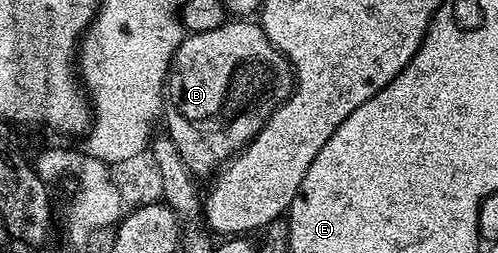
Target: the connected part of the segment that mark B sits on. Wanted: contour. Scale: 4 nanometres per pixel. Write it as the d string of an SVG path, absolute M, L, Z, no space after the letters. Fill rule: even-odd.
M234 18L231 21L231 24L230 21L223 23L218 29L189 33L170 59L170 71L165 76L165 131L170 140L176 142L180 158L184 158L195 174L213 173L241 152L294 91L294 73L290 62L274 49L261 23L250 18Z

